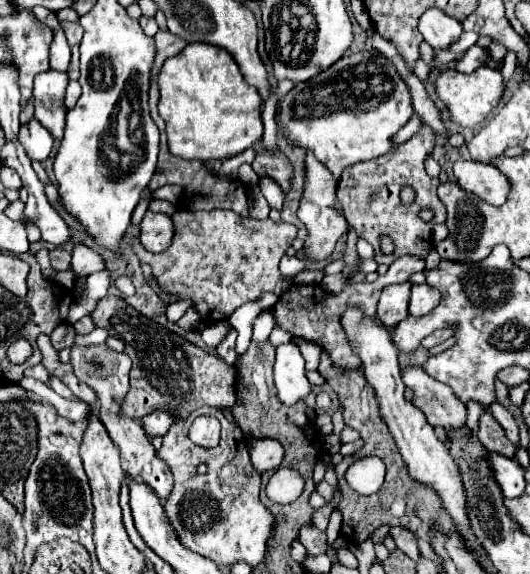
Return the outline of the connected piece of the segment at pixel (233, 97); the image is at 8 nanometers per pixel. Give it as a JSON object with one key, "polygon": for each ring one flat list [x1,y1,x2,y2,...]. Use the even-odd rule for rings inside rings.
{"polygon":[[189,43,159,71,159,115,167,123,167,145,181,159,227,159,253,147,263,135,259,93,243,83,235,59,221,47]]}

